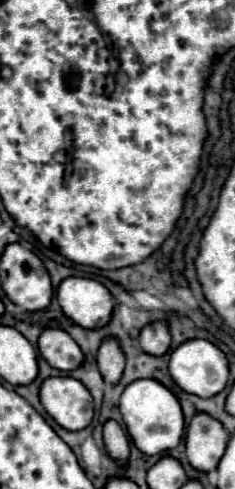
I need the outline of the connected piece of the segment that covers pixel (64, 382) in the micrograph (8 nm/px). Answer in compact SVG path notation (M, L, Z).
M46 378L40 388L40 402L44 410L66 430L82 430L92 422L92 394L76 378Z

